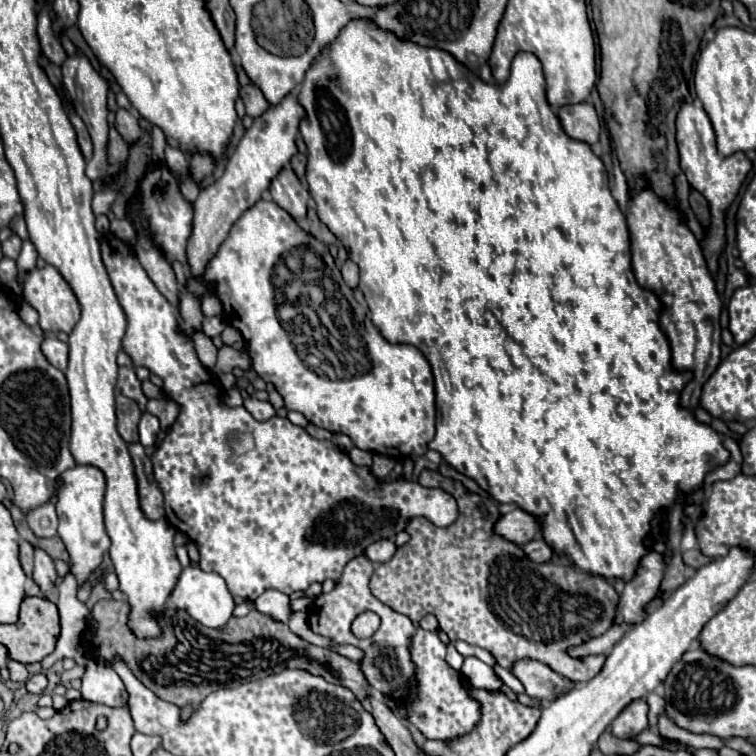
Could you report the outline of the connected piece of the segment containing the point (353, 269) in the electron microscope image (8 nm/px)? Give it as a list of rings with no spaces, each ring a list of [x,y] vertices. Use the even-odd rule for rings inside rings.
[[[347,259],[347,261],[343,263],[341,275],[343,275],[343,281],[345,281],[351,289],[357,287],[357,281],[359,281],[359,267],[357,267],[351,259]]]

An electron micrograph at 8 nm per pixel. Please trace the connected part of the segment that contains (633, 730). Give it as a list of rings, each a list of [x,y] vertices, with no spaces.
[[[645,699],[631,701],[619,713],[619,717],[615,717],[613,735],[615,737],[625,737],[625,739],[637,737],[647,727],[647,713],[649,713],[649,705],[647,705]]]

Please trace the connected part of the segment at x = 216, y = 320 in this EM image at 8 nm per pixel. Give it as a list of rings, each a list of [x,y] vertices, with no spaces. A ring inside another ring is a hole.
[[[205,317],[203,319],[203,333],[207,337],[219,337],[225,329],[225,321],[221,317]]]

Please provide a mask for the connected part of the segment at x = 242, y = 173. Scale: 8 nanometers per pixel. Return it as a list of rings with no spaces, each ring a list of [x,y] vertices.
[[[287,95],[279,105],[269,107],[261,117],[253,121],[253,125],[245,131],[241,137],[237,149],[227,161],[225,173],[205,187],[197,201],[195,201],[195,219],[193,219],[193,235],[187,245],[187,259],[189,259],[189,283],[187,291],[181,291],[179,299],[179,315],[181,315],[181,331],[193,333],[195,329],[201,329],[201,307],[199,307],[199,295],[211,293],[207,285],[203,285],[197,277],[203,273],[207,267],[207,261],[215,255],[215,249],[225,241],[231,225],[239,219],[239,215],[255,205],[261,199],[261,193],[269,189],[271,179],[283,169],[285,163],[297,153],[295,145],[295,135],[299,131],[299,121],[303,119],[303,107],[299,105],[295,95]]]

